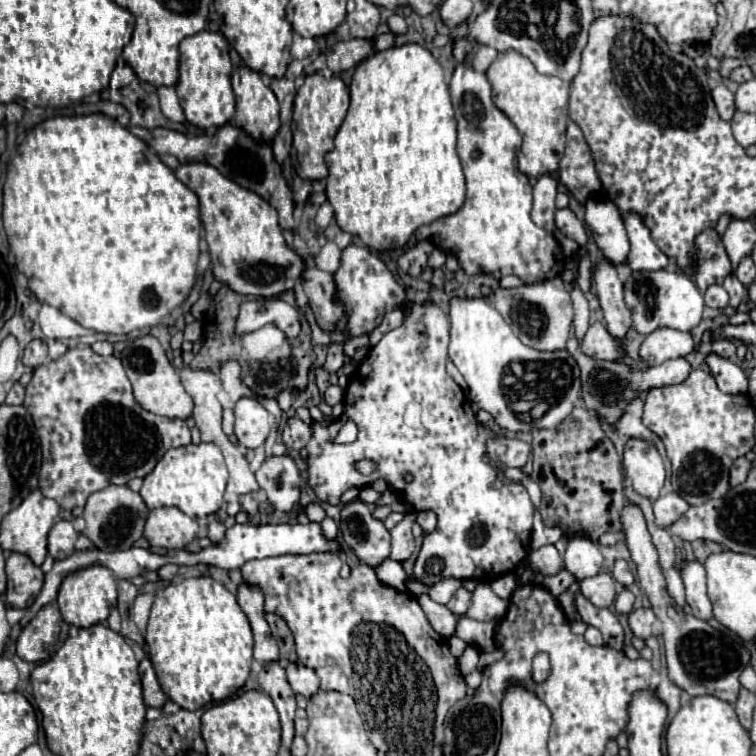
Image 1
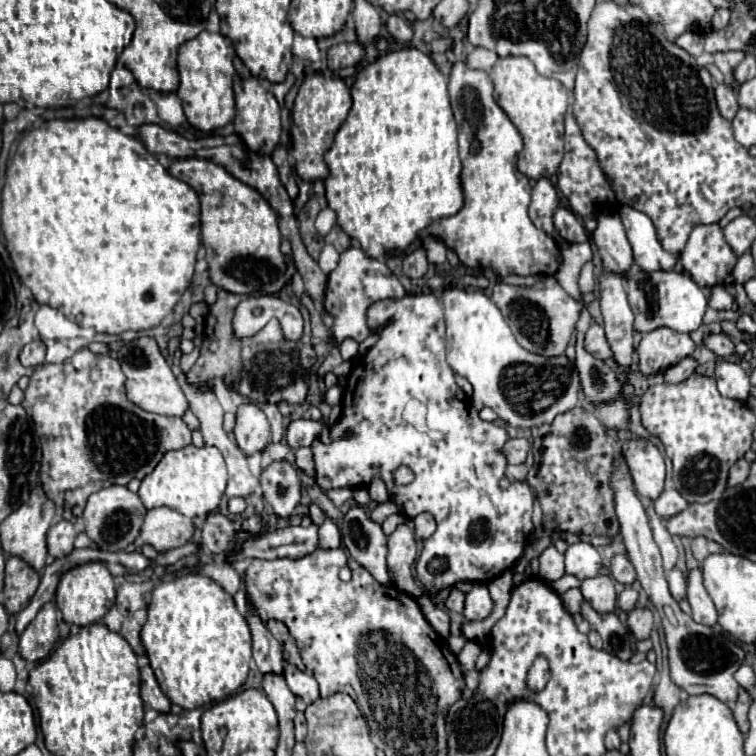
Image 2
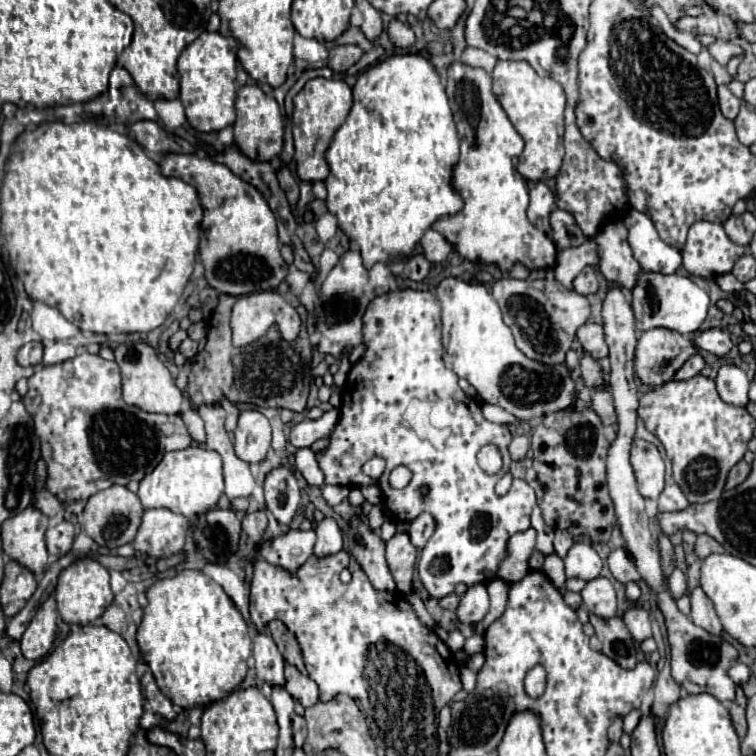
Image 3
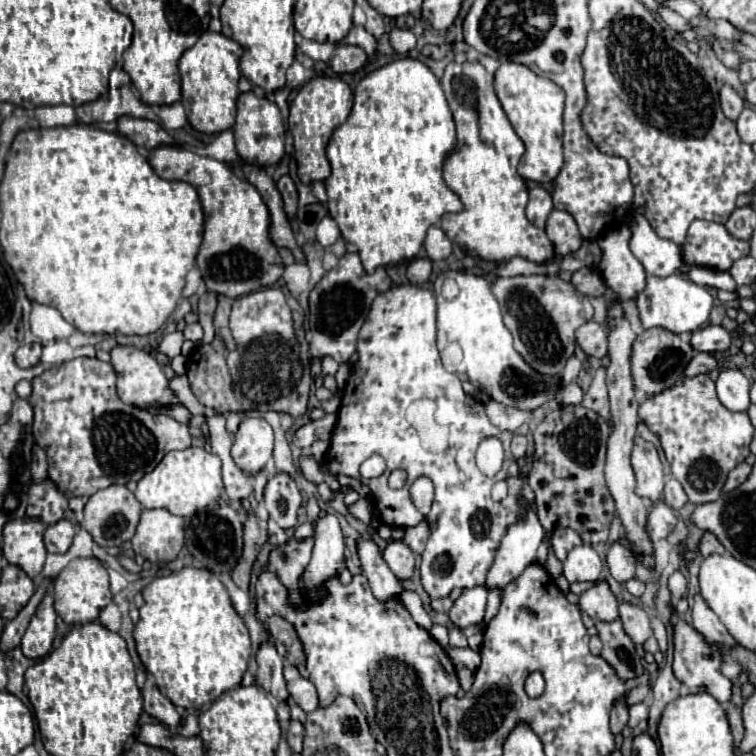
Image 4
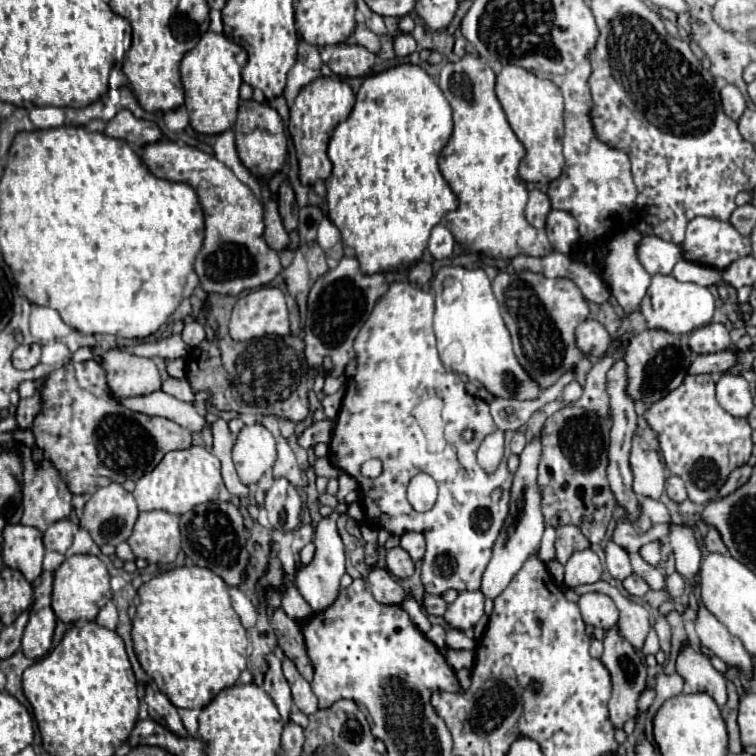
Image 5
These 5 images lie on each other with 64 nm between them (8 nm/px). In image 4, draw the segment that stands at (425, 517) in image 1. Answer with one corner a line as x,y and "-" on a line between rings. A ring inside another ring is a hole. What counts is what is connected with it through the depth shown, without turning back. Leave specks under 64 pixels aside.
422,522
422,524
414,526
414,528
408,528
404,532
406,546
410,546
410,550
414,550
414,554
422,554
424,544
426,544
426,538
428,538
428,532
430,532
430,528
428,528
426,522

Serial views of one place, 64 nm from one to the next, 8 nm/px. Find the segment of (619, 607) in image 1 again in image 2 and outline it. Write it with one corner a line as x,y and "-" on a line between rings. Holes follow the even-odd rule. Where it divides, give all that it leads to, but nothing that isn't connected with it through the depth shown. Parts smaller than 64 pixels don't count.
626,586
624,592
618,596
618,604
620,604
620,608
622,608
624,612
630,612
630,610
634,608
636,600
638,600
638,592
636,592
632,586

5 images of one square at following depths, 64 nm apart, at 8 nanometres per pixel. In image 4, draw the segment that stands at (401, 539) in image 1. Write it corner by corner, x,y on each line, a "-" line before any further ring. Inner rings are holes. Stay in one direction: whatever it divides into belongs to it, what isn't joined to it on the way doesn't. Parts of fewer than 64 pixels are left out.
402,540
390,542
384,550
384,560
398,580
406,580
414,574
414,564
416,564
414,558
416,556
412,554
412,550

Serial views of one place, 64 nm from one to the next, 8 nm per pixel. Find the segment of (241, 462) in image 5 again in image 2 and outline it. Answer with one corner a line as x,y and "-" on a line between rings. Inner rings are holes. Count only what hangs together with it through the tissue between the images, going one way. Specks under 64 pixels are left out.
254,404
238,406
234,436
238,448
246,456
254,456
256,452
262,452
270,442
270,424
264,412

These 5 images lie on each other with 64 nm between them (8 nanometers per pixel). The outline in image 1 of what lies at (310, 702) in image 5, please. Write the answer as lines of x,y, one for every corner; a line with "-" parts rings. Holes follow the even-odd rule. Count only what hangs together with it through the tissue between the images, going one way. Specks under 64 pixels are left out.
290,662
286,666
286,674
288,674
288,682
296,694
302,694
304,698
312,698
318,692
318,686
320,686
318,676
314,670
306,668
304,664

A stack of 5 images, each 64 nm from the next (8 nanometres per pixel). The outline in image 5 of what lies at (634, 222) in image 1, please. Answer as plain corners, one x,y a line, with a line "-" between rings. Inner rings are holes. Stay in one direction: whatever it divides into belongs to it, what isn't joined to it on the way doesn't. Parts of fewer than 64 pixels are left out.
640,222
638,228
646,234
638,248
638,258
648,274
670,274
674,264
682,260
682,250
658,236
652,236
646,222

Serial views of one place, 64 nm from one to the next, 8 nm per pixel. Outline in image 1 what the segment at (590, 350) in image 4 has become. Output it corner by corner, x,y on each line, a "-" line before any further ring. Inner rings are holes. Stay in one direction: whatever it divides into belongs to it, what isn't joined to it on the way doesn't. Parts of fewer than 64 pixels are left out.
594,322
588,328
580,350
584,354
592,356
592,358
598,358
598,360
616,360
616,358
620,358
618,342
608,334
604,324
600,324
600,322

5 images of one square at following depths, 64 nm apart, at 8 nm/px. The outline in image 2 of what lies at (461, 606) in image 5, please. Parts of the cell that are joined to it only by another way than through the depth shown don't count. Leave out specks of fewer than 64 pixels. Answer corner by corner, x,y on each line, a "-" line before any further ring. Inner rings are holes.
474,584
474,588
466,594
464,600
464,618
468,622
472,620
484,620
492,610
492,598
488,594
486,584

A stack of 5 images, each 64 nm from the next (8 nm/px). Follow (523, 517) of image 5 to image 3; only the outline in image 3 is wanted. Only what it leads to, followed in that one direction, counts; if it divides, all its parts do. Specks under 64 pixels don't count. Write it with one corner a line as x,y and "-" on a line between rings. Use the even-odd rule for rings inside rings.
534,528
522,530
518,534
512,534
506,546
506,558
500,562
496,578
502,578
504,582
518,582
528,574
530,556
536,550
536,536
538,532

